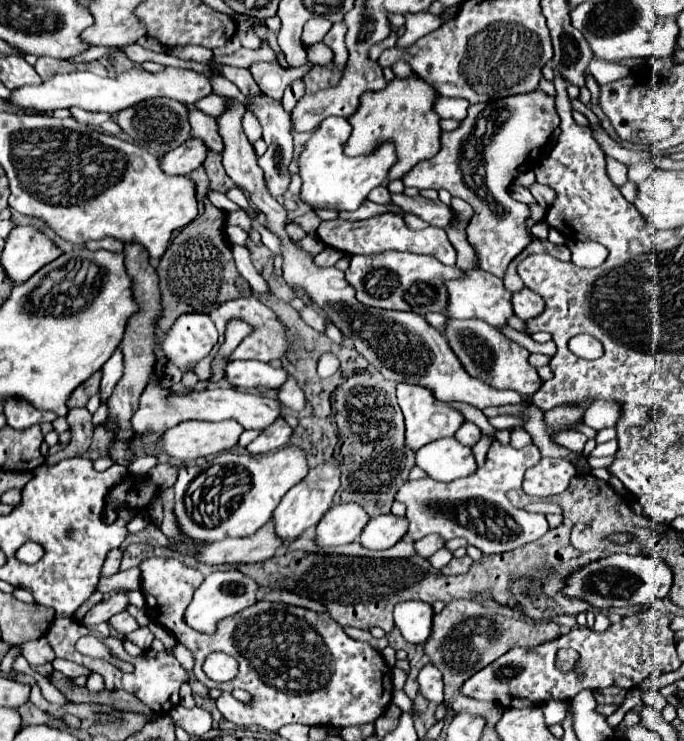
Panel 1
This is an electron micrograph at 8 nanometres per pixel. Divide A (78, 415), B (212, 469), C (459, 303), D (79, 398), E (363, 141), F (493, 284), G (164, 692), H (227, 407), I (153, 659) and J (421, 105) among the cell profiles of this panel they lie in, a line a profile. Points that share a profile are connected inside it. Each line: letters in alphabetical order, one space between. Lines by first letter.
A
B
C F
D
E J
G I
H

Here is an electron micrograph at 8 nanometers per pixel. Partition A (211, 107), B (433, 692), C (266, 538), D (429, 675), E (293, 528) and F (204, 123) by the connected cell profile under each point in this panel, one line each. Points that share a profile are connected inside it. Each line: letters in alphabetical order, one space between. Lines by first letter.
A
B D
C
E
F

